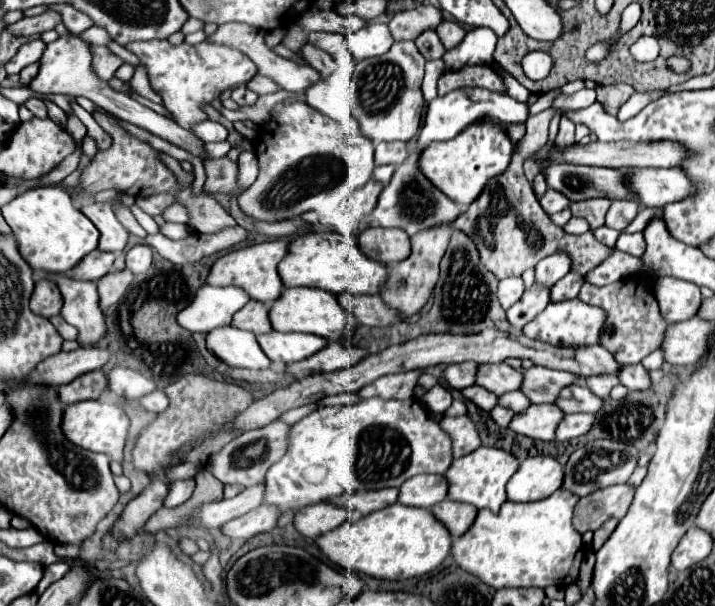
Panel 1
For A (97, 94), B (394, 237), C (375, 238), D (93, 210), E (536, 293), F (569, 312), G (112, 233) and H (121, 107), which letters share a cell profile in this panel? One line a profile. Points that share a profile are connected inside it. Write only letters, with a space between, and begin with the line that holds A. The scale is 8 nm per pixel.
A H
B C
D G
E
F

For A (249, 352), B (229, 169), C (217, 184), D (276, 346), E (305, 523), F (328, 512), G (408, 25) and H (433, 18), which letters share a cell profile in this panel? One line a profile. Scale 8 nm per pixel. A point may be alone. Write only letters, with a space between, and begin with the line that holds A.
A
B C
D
E F
G H

